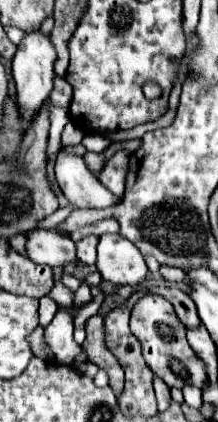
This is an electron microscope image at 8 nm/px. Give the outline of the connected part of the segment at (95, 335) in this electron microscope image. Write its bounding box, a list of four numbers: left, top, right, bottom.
[82,315,124,397]

